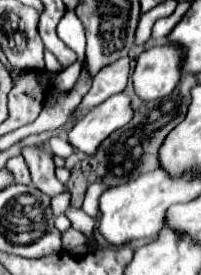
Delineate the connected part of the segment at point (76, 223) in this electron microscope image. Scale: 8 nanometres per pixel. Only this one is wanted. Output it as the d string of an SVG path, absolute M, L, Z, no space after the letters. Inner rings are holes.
M68 207L66 209L66 215L68 215L68 219L70 219L70 223L72 223L72 227L76 227L76 229L80 229L80 231L84 231L84 233L92 233L94 231L94 221L92 221L92 217L88 217L82 209L78 209L78 207Z

